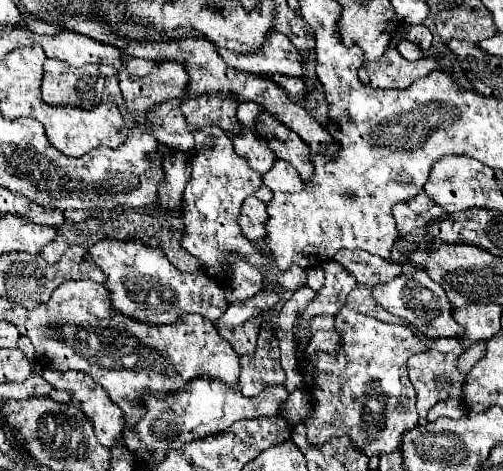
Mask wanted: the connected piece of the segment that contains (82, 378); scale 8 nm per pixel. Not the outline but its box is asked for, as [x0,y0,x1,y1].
[43,369,125,449]

